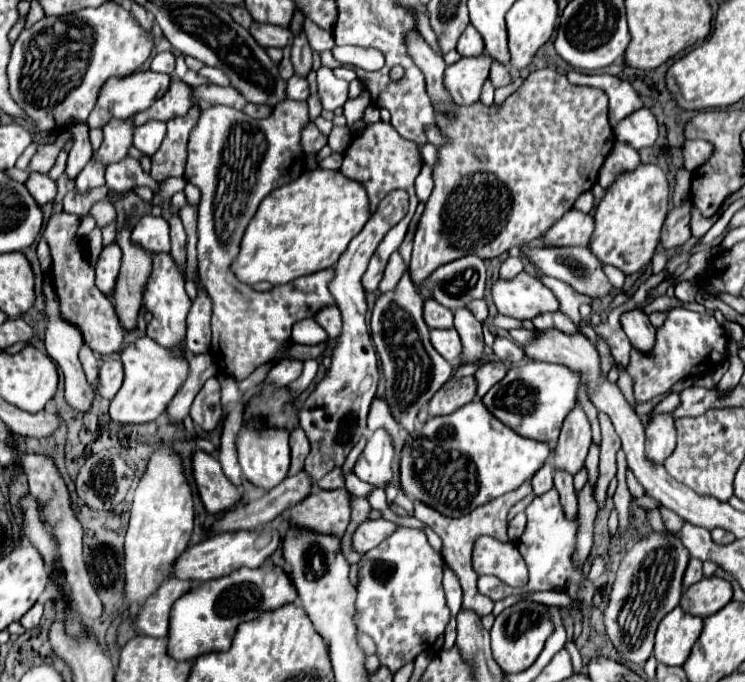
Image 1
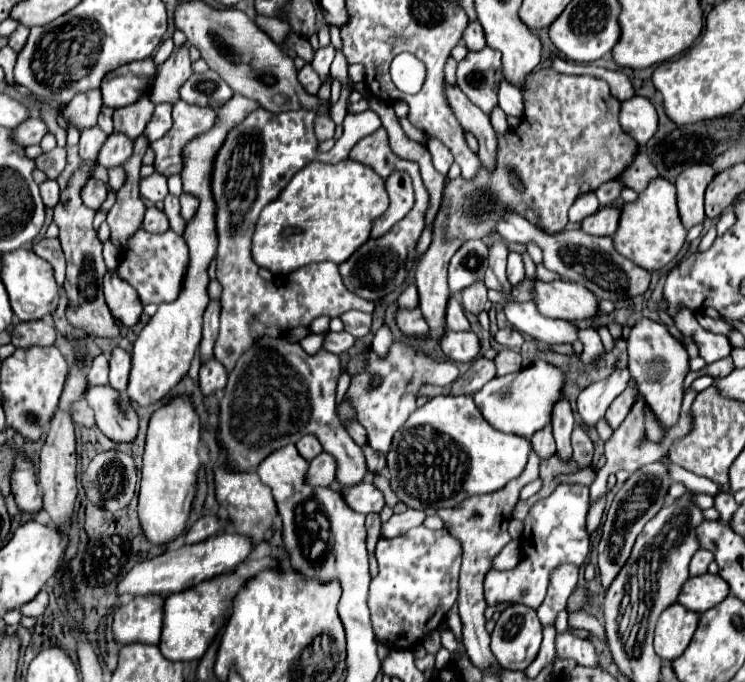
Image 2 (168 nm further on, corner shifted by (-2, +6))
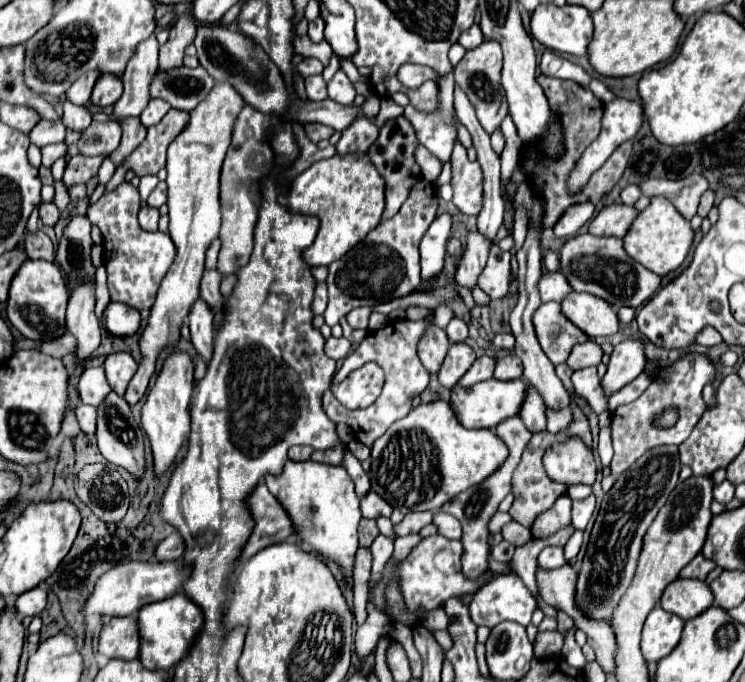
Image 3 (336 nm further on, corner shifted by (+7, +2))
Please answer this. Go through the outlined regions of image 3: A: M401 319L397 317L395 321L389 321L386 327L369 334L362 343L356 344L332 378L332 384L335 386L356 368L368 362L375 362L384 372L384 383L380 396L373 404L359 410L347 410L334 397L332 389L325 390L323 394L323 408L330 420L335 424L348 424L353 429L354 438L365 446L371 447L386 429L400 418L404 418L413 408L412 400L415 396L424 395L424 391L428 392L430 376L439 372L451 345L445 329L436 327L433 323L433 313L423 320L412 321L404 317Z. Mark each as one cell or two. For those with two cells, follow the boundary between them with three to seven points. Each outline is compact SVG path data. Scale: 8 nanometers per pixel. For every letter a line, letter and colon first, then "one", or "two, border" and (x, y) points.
A: two, border (426, 319), (426, 327), (417, 341), (416, 352), (423, 367), (430, 375)

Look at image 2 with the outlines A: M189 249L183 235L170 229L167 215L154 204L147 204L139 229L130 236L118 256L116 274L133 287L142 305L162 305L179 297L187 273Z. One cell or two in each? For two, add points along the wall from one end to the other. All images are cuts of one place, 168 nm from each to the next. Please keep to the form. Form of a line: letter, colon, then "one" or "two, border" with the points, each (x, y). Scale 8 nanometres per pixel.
A: two, border (142, 225), (149, 232), (153, 233), (170, 229)

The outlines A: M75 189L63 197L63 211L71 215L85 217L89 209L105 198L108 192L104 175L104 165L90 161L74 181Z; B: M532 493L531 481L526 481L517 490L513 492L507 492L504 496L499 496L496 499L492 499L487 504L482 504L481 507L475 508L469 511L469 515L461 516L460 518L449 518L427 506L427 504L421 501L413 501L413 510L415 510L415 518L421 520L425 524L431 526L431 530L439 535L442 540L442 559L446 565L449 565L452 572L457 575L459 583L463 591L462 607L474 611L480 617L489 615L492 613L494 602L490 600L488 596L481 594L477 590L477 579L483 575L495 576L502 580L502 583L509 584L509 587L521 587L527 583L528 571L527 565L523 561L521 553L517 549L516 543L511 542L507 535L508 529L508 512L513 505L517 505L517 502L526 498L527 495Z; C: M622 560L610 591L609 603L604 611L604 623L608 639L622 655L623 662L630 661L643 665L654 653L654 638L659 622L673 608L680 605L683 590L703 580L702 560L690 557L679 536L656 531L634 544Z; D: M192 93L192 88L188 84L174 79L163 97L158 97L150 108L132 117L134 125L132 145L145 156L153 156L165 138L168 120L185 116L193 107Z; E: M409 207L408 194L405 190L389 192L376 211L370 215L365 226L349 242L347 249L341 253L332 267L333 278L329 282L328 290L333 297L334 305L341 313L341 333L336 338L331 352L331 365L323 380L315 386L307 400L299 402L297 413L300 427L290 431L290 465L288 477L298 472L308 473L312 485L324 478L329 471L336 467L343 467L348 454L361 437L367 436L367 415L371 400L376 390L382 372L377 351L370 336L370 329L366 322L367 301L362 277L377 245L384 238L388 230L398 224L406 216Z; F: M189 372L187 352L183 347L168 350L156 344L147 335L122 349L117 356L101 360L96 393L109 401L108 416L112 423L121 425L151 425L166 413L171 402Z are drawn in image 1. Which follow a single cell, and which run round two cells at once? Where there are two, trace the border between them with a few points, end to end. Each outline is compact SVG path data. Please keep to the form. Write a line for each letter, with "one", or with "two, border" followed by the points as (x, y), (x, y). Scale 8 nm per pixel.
A: two, border (105, 187), (96, 187), (86, 193), (80, 193), (75, 189)
B: two, border (510, 541), (501, 541), (484, 534), (473, 543), (471, 566), (478, 576)
C: two, border (690, 557), (681, 579), (681, 587), (683, 589)
D: two, border (165, 123), (151, 119), (134, 127)
E: two, border (300, 426), (309, 444), (308, 453), (304, 457), (302, 471)
F: two, border (118, 356), (123, 368), (123, 378), (110, 401)

